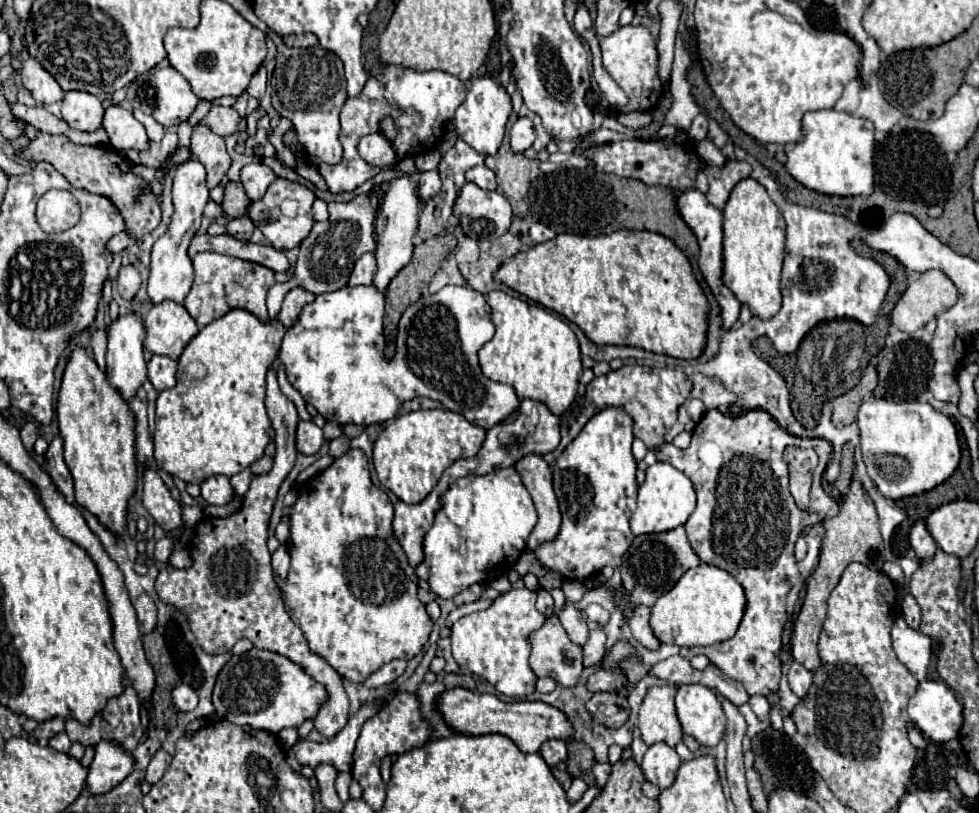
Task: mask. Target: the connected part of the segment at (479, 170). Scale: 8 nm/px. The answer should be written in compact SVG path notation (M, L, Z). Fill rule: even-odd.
M477 165L477 167L469 169L469 171L465 173L465 177L467 177L467 181L477 183L477 185L479 185L481 189L485 189L485 191L493 191L493 189L497 187L497 183L495 183L495 173L493 173L491 169L487 169L485 165Z

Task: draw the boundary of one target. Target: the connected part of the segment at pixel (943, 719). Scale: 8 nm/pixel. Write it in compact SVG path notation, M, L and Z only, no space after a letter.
M921 681L907 711L909 721L935 743L955 739L963 725L961 703L943 681Z

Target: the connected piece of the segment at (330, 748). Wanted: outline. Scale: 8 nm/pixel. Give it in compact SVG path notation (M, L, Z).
M367 703L359 709L357 715L353 715L349 719L349 723L345 725L345 729L341 733L337 733L331 741L327 743L315 743L309 739L299 739L293 745L295 757L301 765L309 765L309 767L317 767L319 763L327 763L333 765L335 769L341 771L351 771L351 763L353 763L353 747L355 741L359 737L361 725L373 717L377 713L377 703Z

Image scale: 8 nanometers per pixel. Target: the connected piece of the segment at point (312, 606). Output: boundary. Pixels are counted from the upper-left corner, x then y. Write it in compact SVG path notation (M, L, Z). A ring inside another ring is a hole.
M349 449L343 457L335 459L307 483L297 503L285 509L285 515L291 517L291 537L287 541L291 569L285 579L283 599L285 607L291 609L291 619L305 633L311 651L327 659L341 677L357 683L363 683L391 659L415 657L427 643L433 623L425 605L417 599L419 579L393 537L393 505L385 491L373 485L367 455L361 449Z

